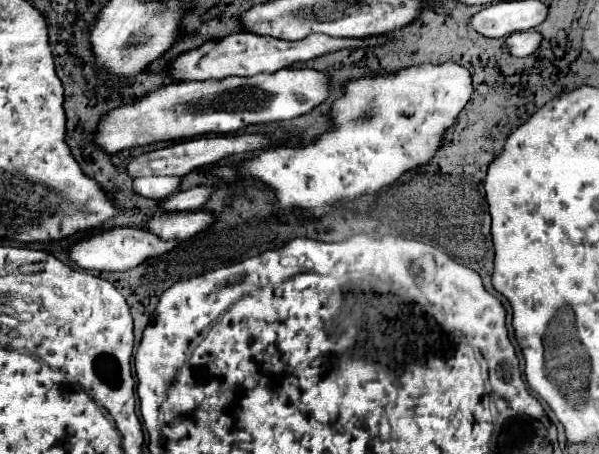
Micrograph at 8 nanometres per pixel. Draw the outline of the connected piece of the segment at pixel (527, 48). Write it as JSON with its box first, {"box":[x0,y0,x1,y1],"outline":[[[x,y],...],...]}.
{"box":[507,30,543,56],"outline":[[[537,30],[517,32],[507,38],[507,46],[513,56],[529,56],[541,48],[541,42],[543,42],[543,34],[539,34]]]}

